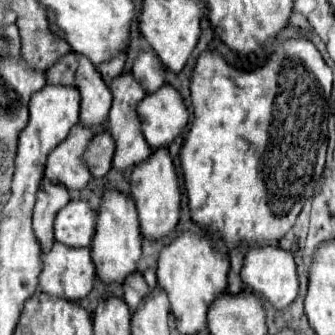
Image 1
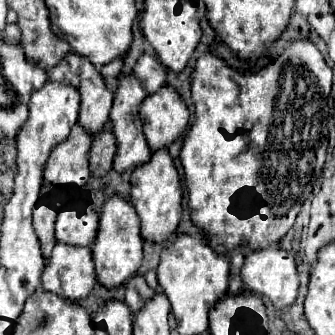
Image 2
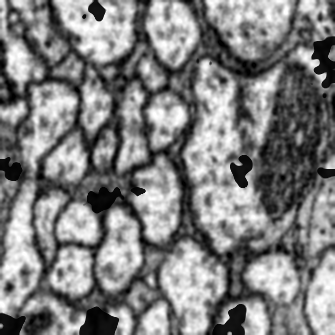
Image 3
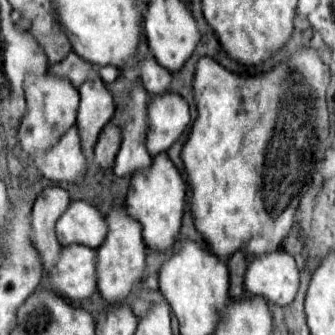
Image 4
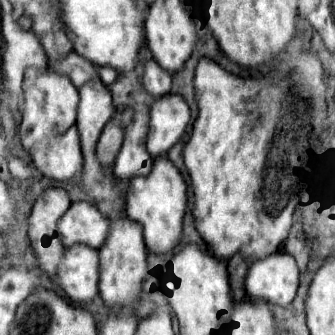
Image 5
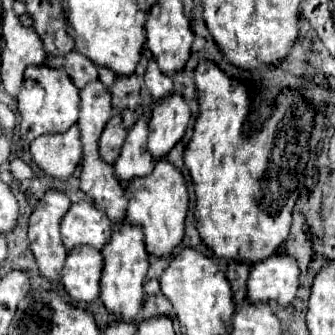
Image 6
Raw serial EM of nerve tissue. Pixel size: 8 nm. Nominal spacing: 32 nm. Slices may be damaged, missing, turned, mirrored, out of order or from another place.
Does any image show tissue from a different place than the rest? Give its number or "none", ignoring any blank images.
none

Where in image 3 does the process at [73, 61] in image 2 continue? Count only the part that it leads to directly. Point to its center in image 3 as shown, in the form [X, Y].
[72, 69]

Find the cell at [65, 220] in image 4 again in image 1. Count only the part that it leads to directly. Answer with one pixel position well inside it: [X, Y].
[73, 226]

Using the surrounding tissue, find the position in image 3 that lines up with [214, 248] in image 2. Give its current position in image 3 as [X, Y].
[214, 248]

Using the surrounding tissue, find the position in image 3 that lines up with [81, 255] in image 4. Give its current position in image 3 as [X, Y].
[81, 255]

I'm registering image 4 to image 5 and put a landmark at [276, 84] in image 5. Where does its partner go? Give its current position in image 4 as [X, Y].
[276, 84]

